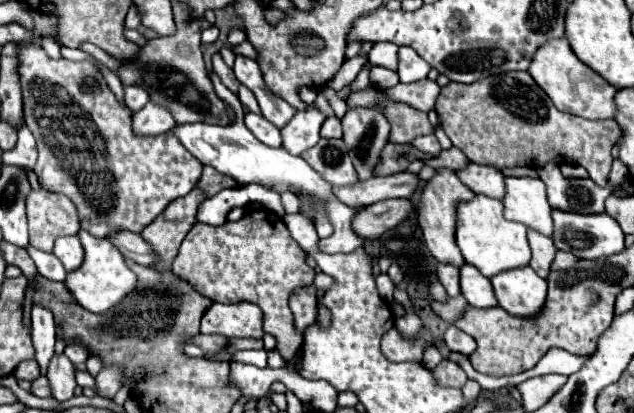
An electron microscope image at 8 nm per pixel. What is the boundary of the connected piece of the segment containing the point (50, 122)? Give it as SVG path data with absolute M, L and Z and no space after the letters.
M33 41L19 45L17 59L23 93L23 119L37 139L39 149L39 159L33 171L37 173L43 189L63 193L75 203L81 227L93 237L107 239L111 231L119 229L139 233L159 213L163 213L171 201L185 197L197 185L203 165L187 149L183 149L181 141L171 131L156 136L135 135L131 109L111 93L103 73L91 61L51 59L43 47Z

